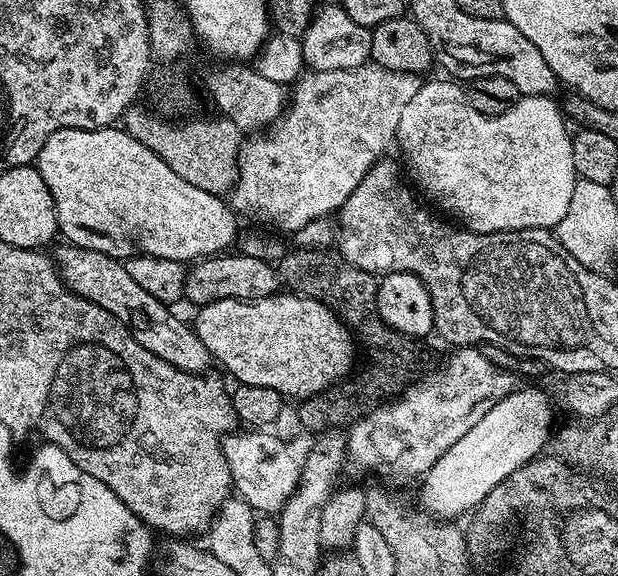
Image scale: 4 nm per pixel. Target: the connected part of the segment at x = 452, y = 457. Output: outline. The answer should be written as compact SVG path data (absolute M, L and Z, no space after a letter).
M513 389L463 440L451 444L451 448L435 460L420 483L420 509L438 520L457 520L464 510L476 511L504 478L525 470L546 449L554 430L552 400L541 390Z

